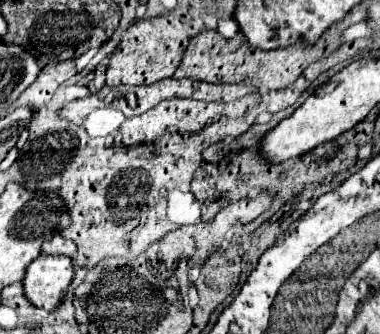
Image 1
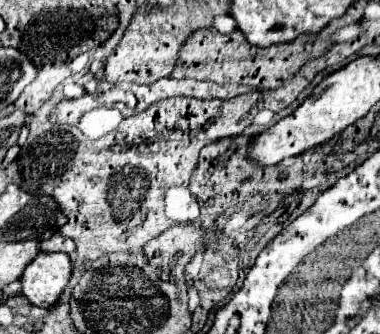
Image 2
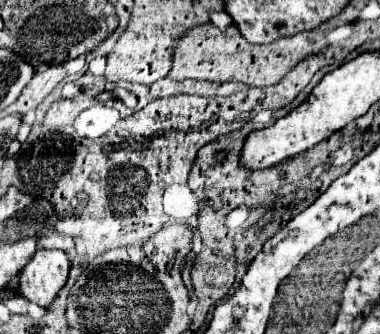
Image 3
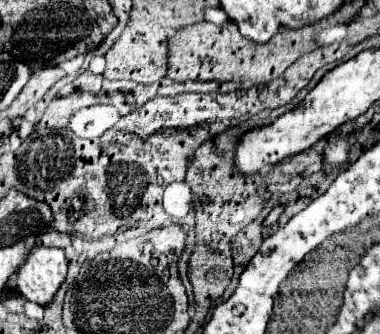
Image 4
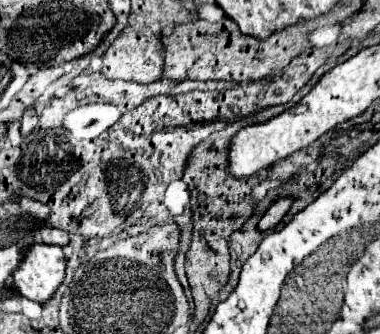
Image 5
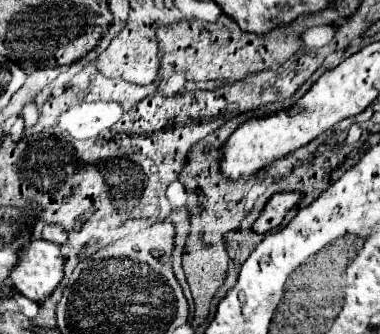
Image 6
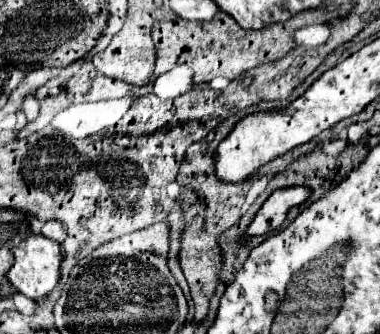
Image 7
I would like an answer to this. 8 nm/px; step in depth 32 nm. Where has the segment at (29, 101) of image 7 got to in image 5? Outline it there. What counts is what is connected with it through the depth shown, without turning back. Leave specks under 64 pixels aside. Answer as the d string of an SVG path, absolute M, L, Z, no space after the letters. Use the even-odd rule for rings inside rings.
M27 108L24 111L24 114L20 119L20 121L21 121L21 129L20 129L21 134L22 136L27 136L37 125L38 117L35 115L34 110L32 110L31 108Z

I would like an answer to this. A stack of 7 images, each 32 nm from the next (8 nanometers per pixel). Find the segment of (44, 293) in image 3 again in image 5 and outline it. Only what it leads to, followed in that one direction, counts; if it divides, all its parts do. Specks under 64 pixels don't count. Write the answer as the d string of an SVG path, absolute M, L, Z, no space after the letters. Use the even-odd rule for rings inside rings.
M34 242L24 252L24 258L12 272L12 278L22 296L44 304L62 284L64 270L66 258L60 246Z

